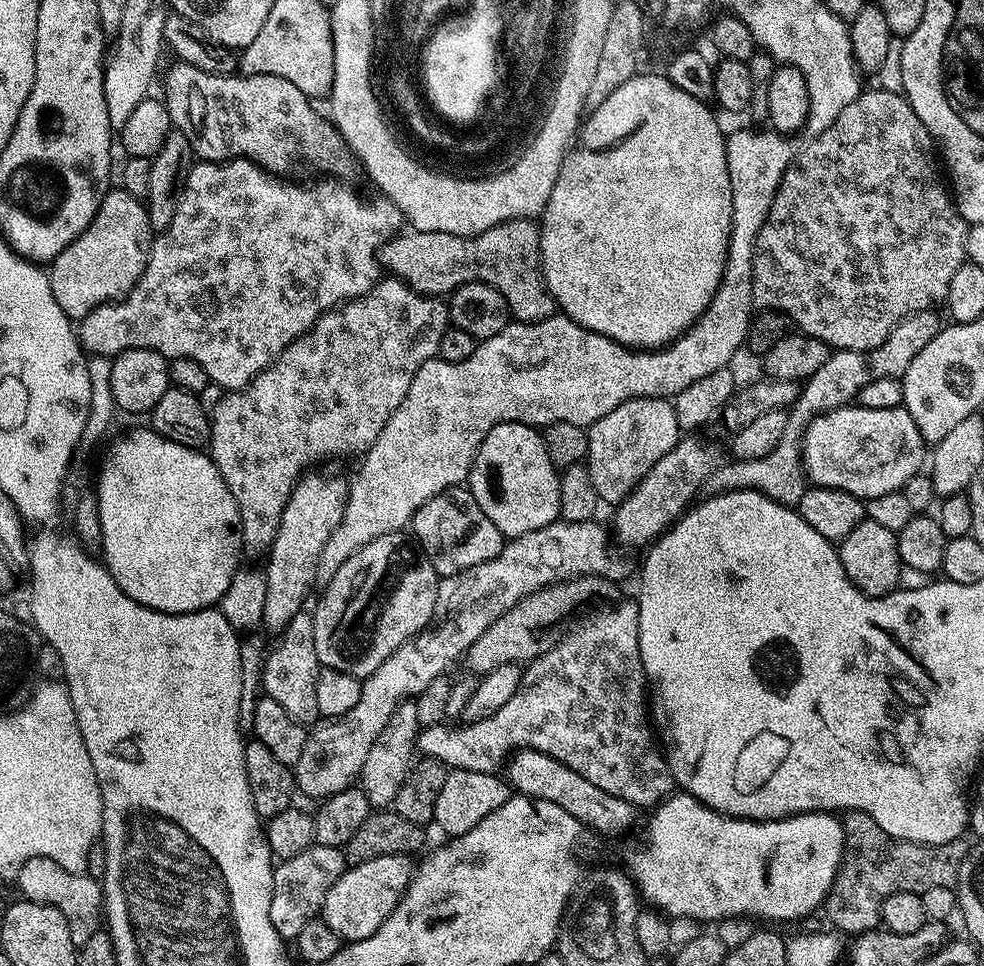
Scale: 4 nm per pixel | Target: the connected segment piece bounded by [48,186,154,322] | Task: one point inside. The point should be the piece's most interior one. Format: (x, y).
(101, 266)

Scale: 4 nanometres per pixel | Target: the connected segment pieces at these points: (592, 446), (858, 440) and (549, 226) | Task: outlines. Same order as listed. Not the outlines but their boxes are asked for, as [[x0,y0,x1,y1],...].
[[586,398,682,506],[802,406,926,501],[538,74,732,350]]

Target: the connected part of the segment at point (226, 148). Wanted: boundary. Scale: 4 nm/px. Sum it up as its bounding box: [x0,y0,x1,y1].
[162,62,350,174]

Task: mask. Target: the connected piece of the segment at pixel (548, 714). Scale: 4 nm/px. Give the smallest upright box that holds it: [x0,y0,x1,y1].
[430,599,674,809]

